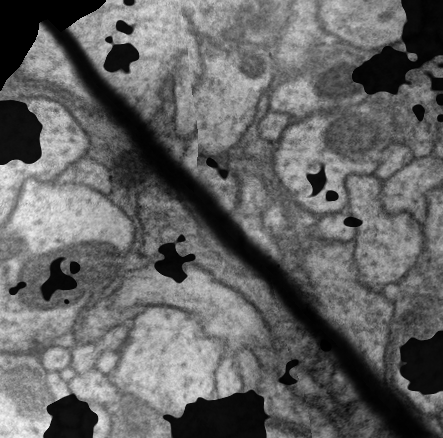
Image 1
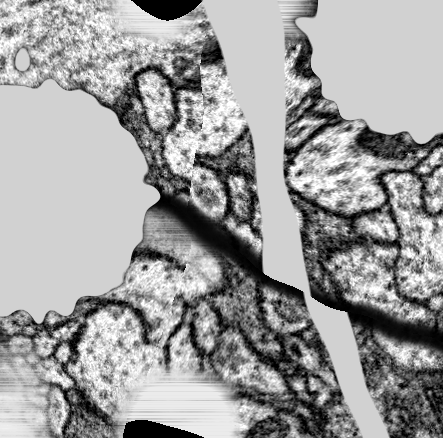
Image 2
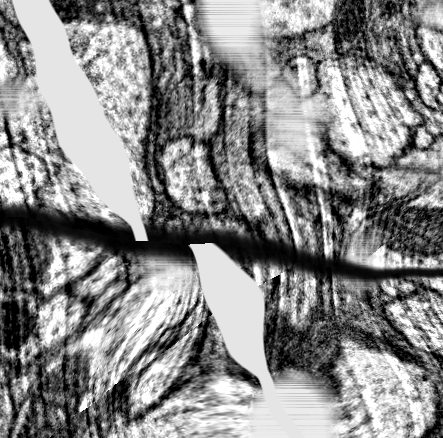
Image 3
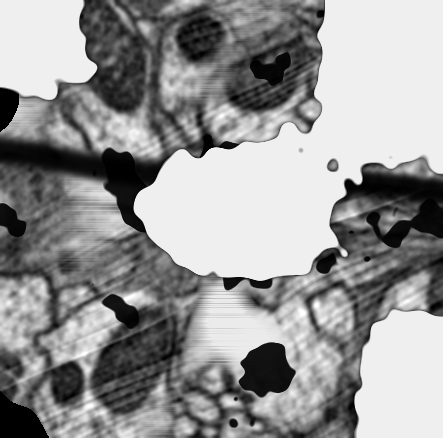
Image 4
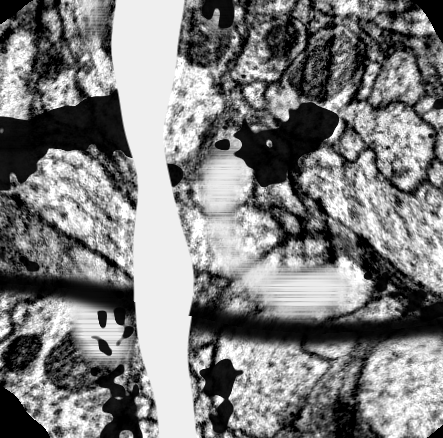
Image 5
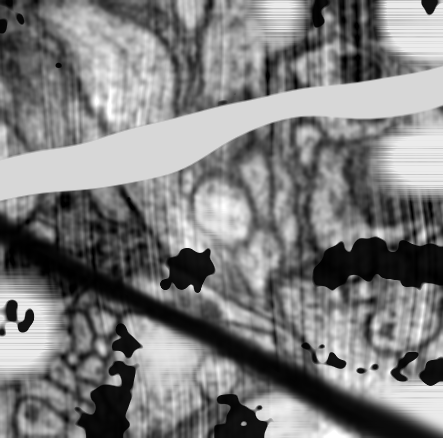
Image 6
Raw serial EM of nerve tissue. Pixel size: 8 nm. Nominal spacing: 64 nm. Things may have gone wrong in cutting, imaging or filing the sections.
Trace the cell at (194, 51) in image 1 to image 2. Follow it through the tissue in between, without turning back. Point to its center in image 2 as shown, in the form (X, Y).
(156, 96)

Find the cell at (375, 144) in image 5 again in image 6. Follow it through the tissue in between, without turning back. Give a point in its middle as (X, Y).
(406, 322)

